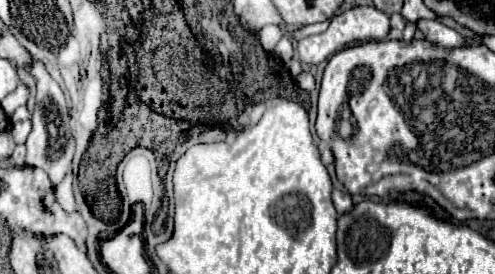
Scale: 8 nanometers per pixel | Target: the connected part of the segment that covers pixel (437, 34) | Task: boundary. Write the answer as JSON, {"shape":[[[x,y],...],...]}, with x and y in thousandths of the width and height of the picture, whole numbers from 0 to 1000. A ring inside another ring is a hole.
{"shape":[[[844,73],[840,80],[844,109],[857,124],[861,146],[885,161],[885,168],[897,168],[897,175],[925,175],[925,168],[937,168],[937,139],[933,124],[925,124],[921,109],[881,80],[881,73]]]}

